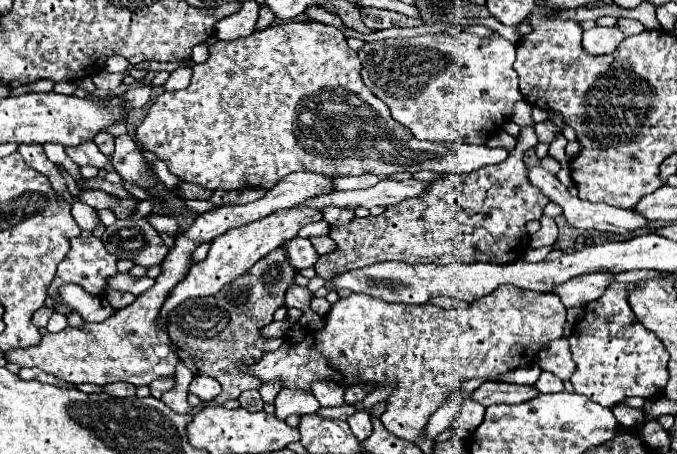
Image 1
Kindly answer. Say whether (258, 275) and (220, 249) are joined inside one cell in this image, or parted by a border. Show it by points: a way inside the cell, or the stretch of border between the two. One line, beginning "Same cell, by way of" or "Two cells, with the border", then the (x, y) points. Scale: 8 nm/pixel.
Two cells, with the border (172, 313), (185, 301), (217, 295), (222, 288), (225, 288), (225, 285), (248, 273), (249, 269), (259, 259), (265, 258), (277, 247), (283, 246)

